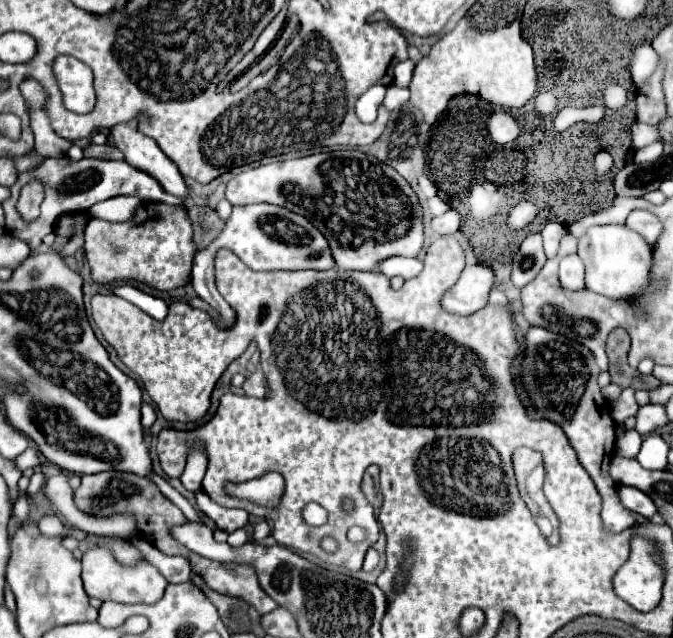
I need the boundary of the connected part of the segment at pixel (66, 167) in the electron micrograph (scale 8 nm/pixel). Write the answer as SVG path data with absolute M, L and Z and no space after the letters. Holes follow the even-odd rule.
M61 156L61 158L45 158L33 172L21 172L17 176L17 182L11 186L11 198L3 202L3 210L5 210L5 226L7 230L25 240L31 250L35 250L43 236L53 232L53 226L55 226L55 232L59 236L69 236L71 234L71 226L73 226L73 212L87 212L95 202L101 202L105 198L113 198L113 196L137 196L139 200L143 202L169 202L169 204L181 204L183 200L181 198L175 198L171 194L167 194L161 184L151 178L147 172L141 172L133 166L129 166L125 160L99 160L99 158L81 158L81 160L71 160L67 156ZM31 178L39 178L41 182L45 182L45 200L41 204L41 214L37 220L33 222L25 222L21 218L21 214L17 212L15 204L19 200L19 190L25 186L25 182L29 182Z

